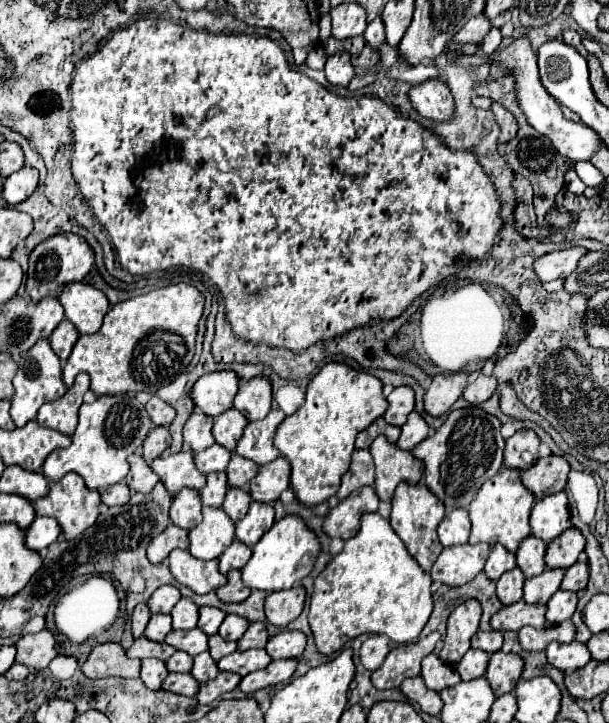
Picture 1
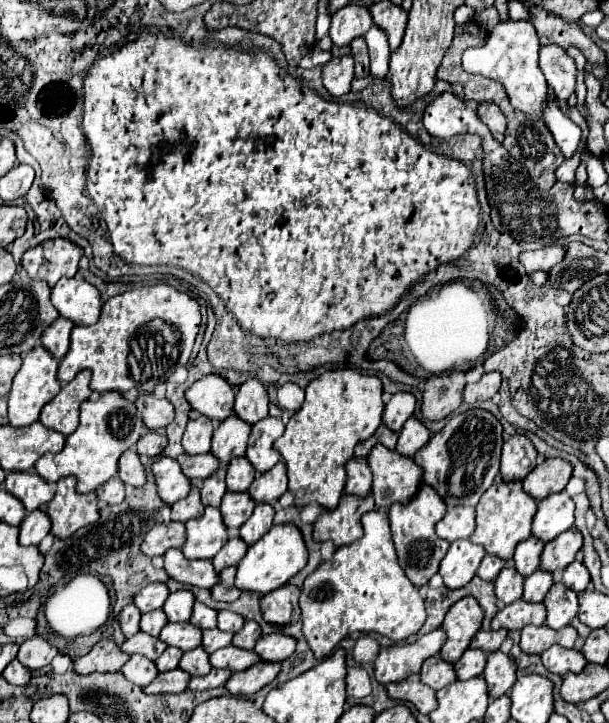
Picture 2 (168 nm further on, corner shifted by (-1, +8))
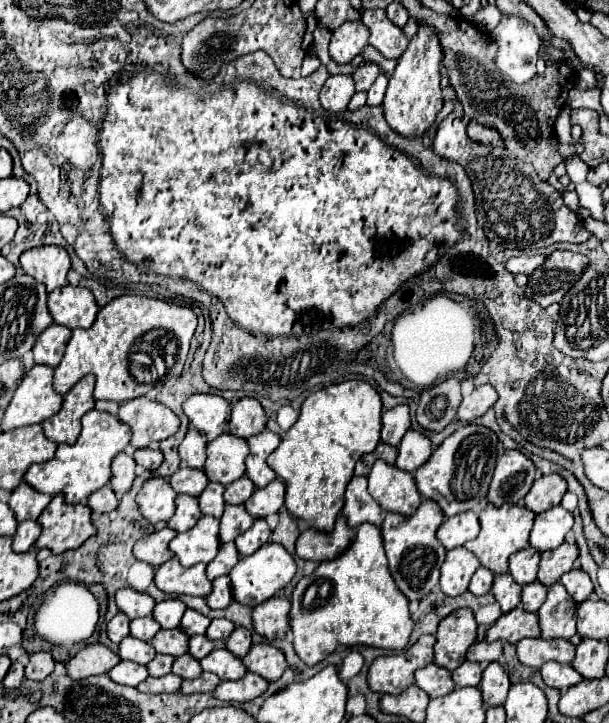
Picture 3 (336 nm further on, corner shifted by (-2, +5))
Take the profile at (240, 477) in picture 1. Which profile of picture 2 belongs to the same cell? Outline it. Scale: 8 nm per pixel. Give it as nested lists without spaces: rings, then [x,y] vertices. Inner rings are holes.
[[[236,457],[230,463],[228,475],[226,475],[226,487],[228,491],[236,491],[236,493],[244,493],[248,491],[248,487],[252,485],[256,477],[254,467],[246,461],[246,457]]]

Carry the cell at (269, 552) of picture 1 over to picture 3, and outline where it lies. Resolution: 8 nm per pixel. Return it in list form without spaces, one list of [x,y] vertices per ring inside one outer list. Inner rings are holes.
[[[267,542],[259,548],[259,552],[253,552],[247,558],[239,558],[239,562],[235,564],[235,568],[229,572],[231,578],[231,590],[233,590],[233,598],[239,604],[247,604],[251,608],[255,608],[257,604],[269,600],[271,596],[275,596],[277,592],[281,592],[291,578],[297,572],[297,564],[293,560],[293,556],[275,542]]]

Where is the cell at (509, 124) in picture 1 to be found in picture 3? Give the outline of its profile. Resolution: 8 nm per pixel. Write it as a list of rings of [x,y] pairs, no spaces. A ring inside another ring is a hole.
[[[471,120],[471,122],[469,122],[469,126],[467,126],[467,136],[469,136],[471,140],[481,142],[481,144],[503,148],[503,138],[499,136],[499,132],[497,132],[495,128],[483,126],[483,124],[475,122],[475,120]]]

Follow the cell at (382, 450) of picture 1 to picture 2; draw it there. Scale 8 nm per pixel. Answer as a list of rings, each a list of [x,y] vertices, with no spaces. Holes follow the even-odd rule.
[[[384,445],[370,451],[368,465],[374,475],[372,495],[378,507],[408,503],[422,483],[422,469],[410,457],[402,457]]]

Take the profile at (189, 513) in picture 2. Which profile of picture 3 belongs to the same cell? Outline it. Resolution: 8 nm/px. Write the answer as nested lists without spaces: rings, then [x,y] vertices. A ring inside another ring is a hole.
[[[181,494],[181,496],[177,496],[175,506],[177,506],[177,510],[171,516],[171,520],[169,520],[169,528],[175,530],[175,532],[187,532],[201,518],[201,510],[199,510],[197,498]]]

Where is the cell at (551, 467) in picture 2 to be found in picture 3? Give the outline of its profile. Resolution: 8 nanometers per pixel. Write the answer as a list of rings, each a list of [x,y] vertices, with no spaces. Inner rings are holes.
[[[559,474],[541,476],[533,482],[531,490],[523,498],[523,504],[533,512],[543,512],[551,506],[557,506],[565,492],[567,492],[567,480],[561,478]]]

